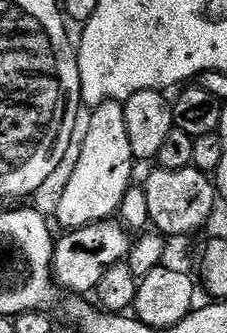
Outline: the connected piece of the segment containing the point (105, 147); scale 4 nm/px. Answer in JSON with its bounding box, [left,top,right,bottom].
[60,100,136,230]

